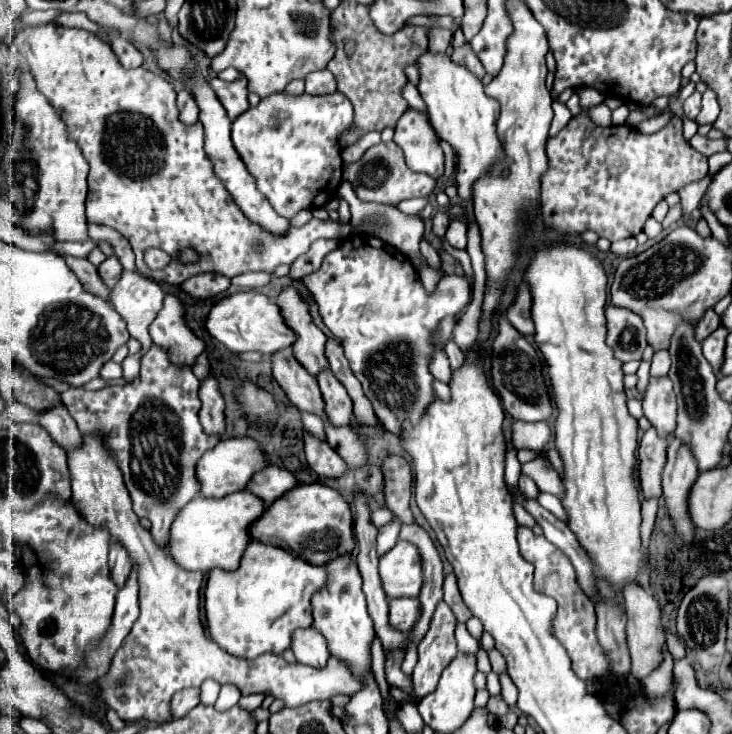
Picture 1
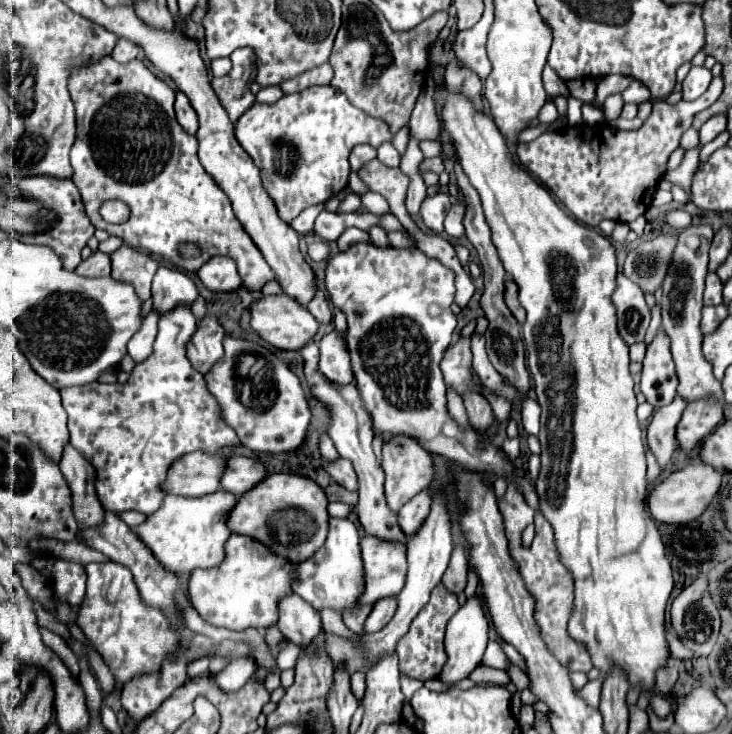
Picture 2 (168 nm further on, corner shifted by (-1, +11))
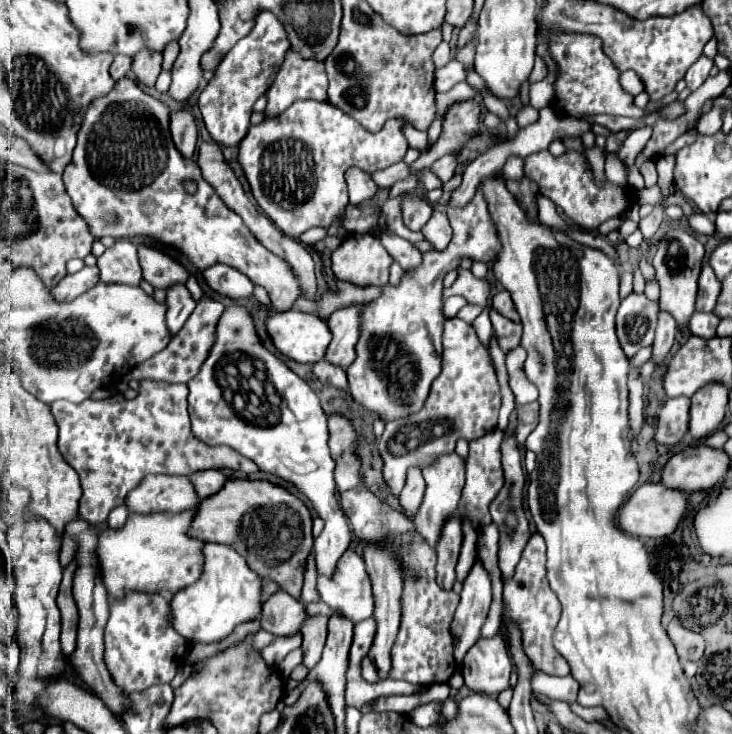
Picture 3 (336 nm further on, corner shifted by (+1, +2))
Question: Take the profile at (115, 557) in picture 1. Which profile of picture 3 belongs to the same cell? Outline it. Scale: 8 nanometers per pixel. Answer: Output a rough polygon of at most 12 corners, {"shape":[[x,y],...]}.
{"shape":[[110,598],[104,662],[126,692],[166,684],[188,642],[170,602]]}

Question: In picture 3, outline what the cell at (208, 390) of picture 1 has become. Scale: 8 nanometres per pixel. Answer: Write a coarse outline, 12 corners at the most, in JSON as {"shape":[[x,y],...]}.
{"shape":[[196,302],[186,326],[166,350],[138,364],[118,386],[134,380],[186,384],[198,374],[224,304]]}

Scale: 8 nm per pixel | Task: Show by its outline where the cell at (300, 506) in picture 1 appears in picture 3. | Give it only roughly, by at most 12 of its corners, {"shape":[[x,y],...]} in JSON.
{"shape":[[268,480],[202,498],[190,536],[300,600],[312,516]]}

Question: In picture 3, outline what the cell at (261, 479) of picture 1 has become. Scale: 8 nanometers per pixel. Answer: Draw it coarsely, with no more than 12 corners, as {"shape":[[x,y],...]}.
{"shape":[[220,470],[190,476],[200,498],[216,494],[228,478]]}

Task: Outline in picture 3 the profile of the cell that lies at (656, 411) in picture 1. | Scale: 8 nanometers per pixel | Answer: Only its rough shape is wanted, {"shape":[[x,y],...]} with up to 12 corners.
{"shape":[[660,312],[654,352],[664,362],[676,342],[678,326],[670,314]]}

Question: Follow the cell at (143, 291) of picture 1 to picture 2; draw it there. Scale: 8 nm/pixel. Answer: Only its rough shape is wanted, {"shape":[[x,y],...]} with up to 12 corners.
{"shape":[[130,245],[112,255],[112,277],[152,297],[158,261]]}

